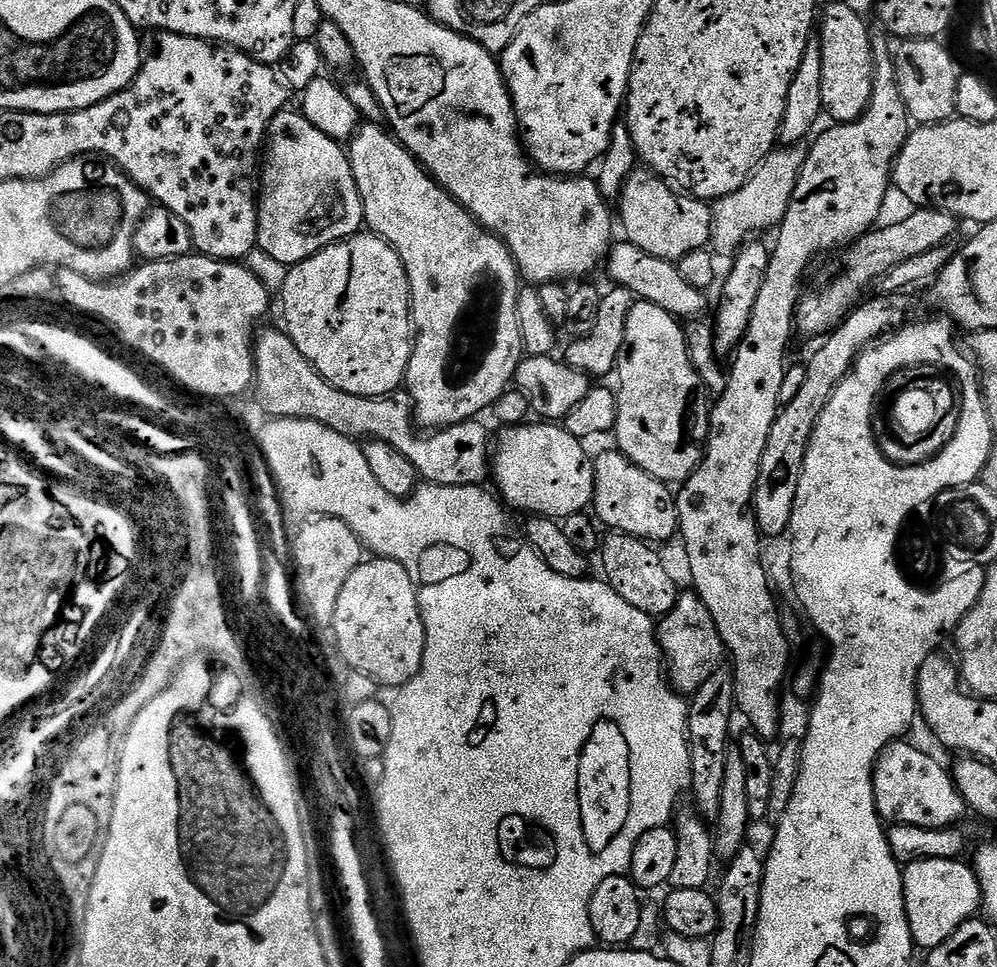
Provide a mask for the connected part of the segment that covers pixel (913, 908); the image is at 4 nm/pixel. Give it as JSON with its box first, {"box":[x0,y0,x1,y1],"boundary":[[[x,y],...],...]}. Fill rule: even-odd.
{"box":[904,859,981,950],"boundary":[[[959,859],[919,860],[907,865],[904,873],[904,905],[910,922],[910,934],[917,949],[931,950],[942,946],[958,926],[981,911],[980,883],[975,871]]]}

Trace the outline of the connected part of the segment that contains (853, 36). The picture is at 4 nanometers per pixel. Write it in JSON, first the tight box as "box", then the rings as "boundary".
{"box":[818,4,872,124],"boundary":[[[848,4],[823,5],[822,19],[818,24],[818,43],[822,54],[822,102],[824,112],[832,115],[833,121],[848,124],[851,120],[857,120],[868,108],[872,97],[872,36],[868,32],[868,24],[862,17],[856,16],[856,12]]]}

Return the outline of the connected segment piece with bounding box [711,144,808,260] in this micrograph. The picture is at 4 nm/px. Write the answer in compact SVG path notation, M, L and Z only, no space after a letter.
M805 145L777 147L764 159L743 187L713 203L711 247L719 257L724 256L726 260L735 257L740 248L749 241L751 236L748 235L775 229L780 224L789 209L790 198L793 197L794 186L797 185L806 157L808 151Z

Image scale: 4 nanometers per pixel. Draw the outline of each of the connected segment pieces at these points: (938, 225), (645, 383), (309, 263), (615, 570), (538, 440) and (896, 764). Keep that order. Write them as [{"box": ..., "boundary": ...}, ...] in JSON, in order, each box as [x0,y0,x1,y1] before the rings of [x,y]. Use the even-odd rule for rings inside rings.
[{"box":[795,207,957,338],"boundary":[[[917,207],[912,210],[905,220],[897,224],[877,227],[860,237],[847,249],[848,257],[844,260],[844,269],[837,280],[829,282],[825,288],[812,292],[803,297],[800,307],[796,309],[795,331],[804,336],[824,338],[852,313],[858,301],[871,289],[875,282],[886,270],[894,270],[898,262],[906,262],[906,258],[918,258],[918,254],[926,254],[926,250],[934,250],[938,246],[949,243],[956,232],[957,217],[939,208]]]},{"box":[614,300,710,484],"boundary":[[[636,300],[633,303],[630,314],[626,318],[626,338],[624,339],[624,348],[620,352],[620,362],[618,365],[618,377],[620,376],[620,388],[615,389],[616,400],[618,402],[618,418],[614,429],[615,445],[632,464],[636,464],[640,469],[646,470],[652,477],[667,484],[681,484],[688,480],[690,474],[700,465],[704,457],[704,447],[708,440],[709,415],[710,415],[710,396],[700,383],[700,375],[694,370],[690,362],[690,354],[686,346],[686,338],[681,321],[670,315],[662,306],[654,306],[654,302],[645,300]]]},{"box":[278,234,414,396],"boundary":[[[357,234],[349,236],[347,240],[341,240],[338,244],[332,244],[324,248],[318,254],[306,258],[300,264],[291,265],[288,269],[288,277],[284,287],[278,293],[278,300],[284,303],[283,331],[302,350],[302,354],[338,390],[346,390],[346,394],[355,396],[389,396],[397,391],[405,383],[408,375],[408,363],[412,357],[412,345],[414,343],[414,325],[412,323],[412,302],[408,290],[408,275],[398,258],[396,251],[391,248],[381,237],[375,234]]]},{"box":[598,534,682,618],"boundary":[[[623,534],[605,535],[598,559],[604,567],[603,579],[618,594],[622,594],[622,598],[626,598],[630,606],[653,618],[662,618],[670,610],[674,610],[677,598],[682,595],[681,589],[676,587],[673,579],[665,572],[659,551],[649,541]]]},{"box":[491,422,594,522],"boundary":[[[525,422],[503,429],[500,436],[500,445],[495,445],[494,461],[491,475],[496,476],[496,484],[500,487],[499,495],[509,509],[517,508],[520,512],[528,512],[532,516],[542,516],[549,520],[563,522],[567,516],[573,516],[585,511],[594,498],[594,460],[582,450],[580,440],[570,434],[559,423]]]},{"box":[872,742,966,828],"boundary":[[[893,742],[884,747],[882,754],[876,759],[876,769],[872,775],[874,782],[874,798],[876,809],[880,811],[881,820],[889,825],[913,824],[923,828],[946,828],[957,823],[956,820],[963,812],[966,805],[956,783],[952,781],[952,773],[947,767],[943,768],[932,756],[927,756],[920,748],[915,748],[908,742]]]}]

